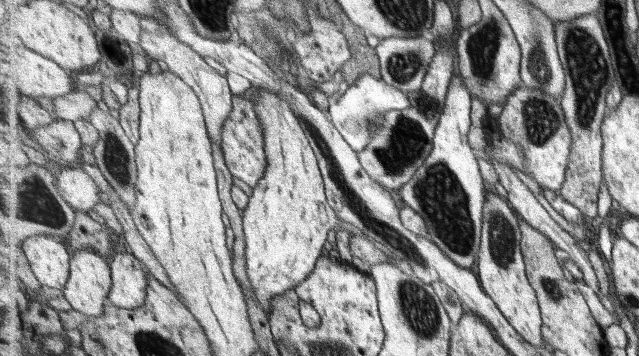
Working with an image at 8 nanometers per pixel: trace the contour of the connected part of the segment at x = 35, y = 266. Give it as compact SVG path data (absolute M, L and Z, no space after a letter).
M55 235L30 236L23 244L24 253L30 262L35 276L45 287L63 290L70 279L72 252L64 239Z

